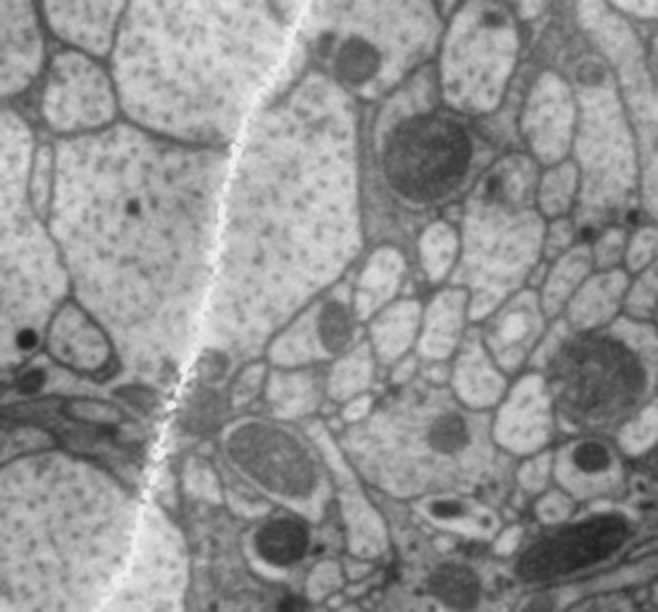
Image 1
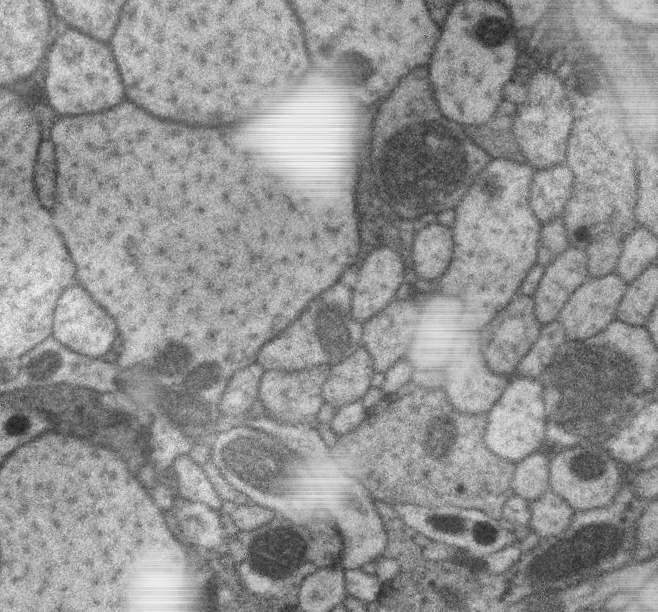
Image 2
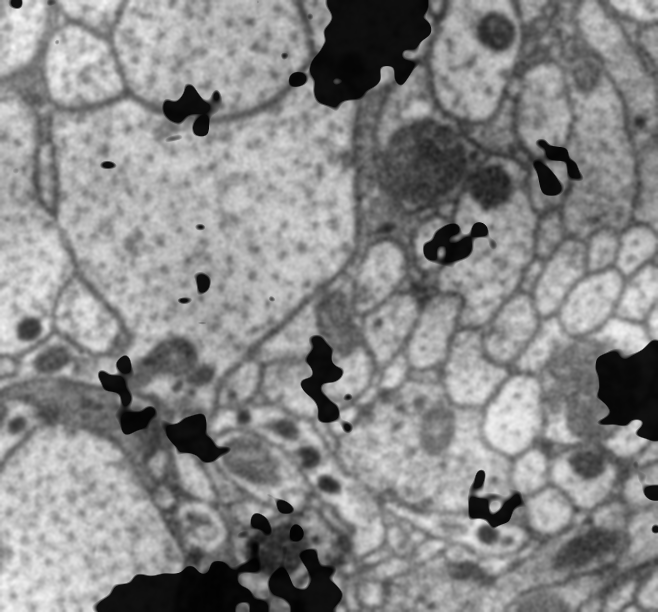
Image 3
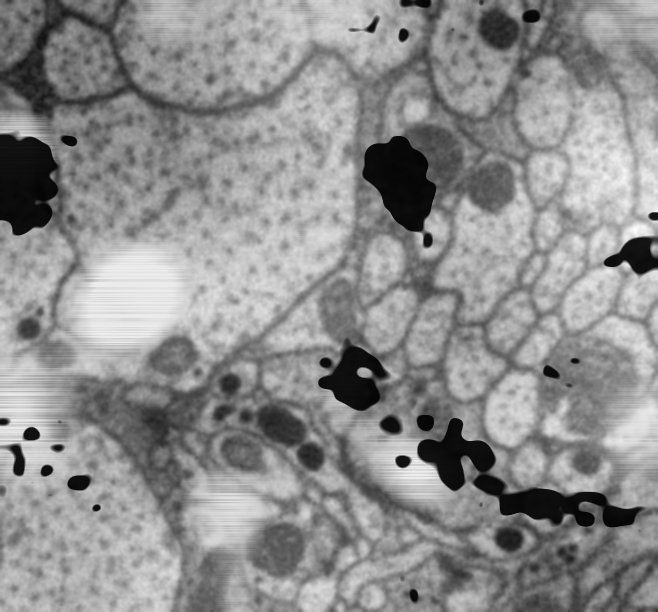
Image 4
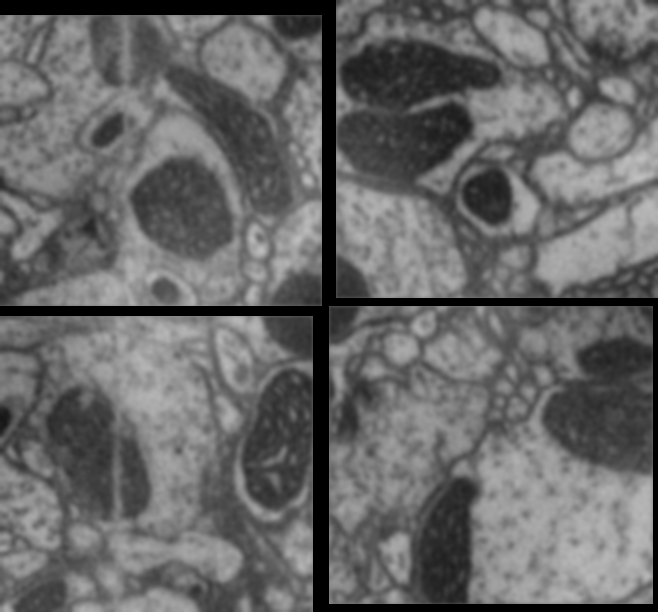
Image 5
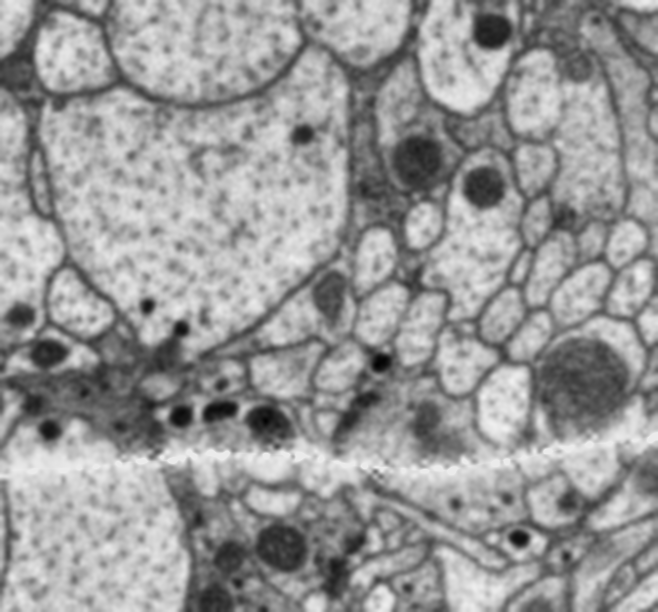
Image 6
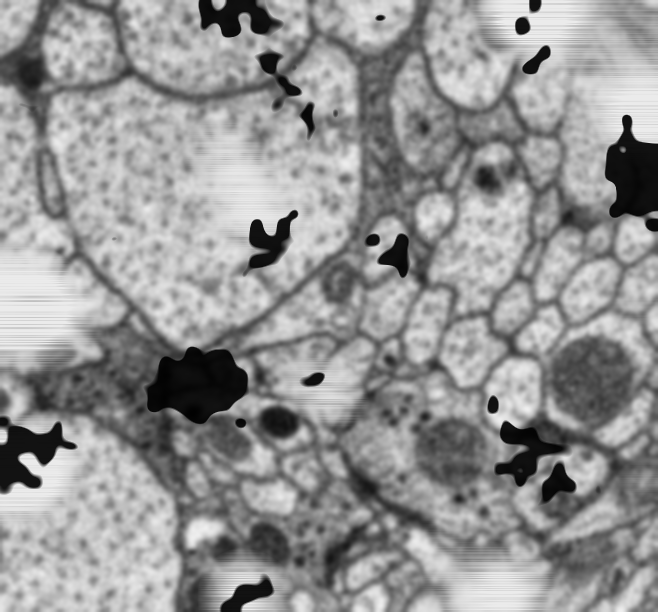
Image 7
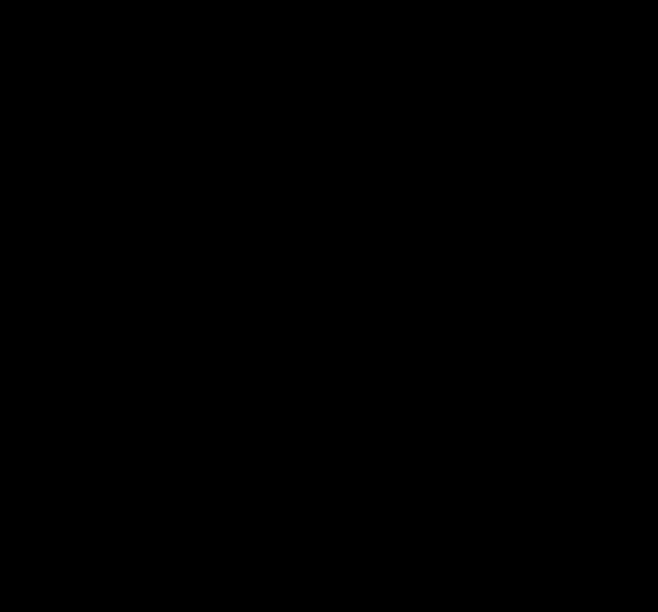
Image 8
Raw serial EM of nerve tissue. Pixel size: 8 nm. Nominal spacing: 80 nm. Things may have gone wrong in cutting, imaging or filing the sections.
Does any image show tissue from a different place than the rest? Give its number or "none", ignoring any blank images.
5

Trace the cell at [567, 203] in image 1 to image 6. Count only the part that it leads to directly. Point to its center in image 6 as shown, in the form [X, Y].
[537, 163]

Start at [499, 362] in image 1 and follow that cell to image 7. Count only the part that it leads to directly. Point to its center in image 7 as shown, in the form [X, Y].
[514, 309]

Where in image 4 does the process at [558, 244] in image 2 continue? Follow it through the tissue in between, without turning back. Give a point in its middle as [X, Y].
[549, 227]

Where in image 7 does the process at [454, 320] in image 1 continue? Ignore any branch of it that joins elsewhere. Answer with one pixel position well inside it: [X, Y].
[421, 342]

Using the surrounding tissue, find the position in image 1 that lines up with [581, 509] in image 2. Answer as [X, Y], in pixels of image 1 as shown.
[585, 498]

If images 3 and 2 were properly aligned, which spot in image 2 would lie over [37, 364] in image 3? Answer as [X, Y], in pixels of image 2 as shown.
[37, 364]

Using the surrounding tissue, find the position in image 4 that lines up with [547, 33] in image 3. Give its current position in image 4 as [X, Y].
[547, 33]

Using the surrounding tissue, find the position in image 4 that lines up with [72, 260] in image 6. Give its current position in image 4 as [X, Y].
[81, 259]

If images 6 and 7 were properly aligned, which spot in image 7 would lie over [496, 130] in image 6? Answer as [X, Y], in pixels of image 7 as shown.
[505, 129]

